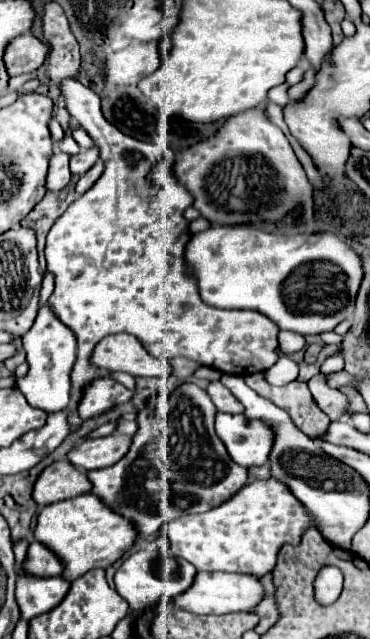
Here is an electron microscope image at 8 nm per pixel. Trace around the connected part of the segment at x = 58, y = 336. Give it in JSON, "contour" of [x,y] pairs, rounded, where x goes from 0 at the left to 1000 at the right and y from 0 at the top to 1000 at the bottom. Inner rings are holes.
{"contour":[[[119,477],[119,480],[108,480],[103,496],[97,496],[92,509],[81,512],[81,518],[59,527],[59,540],[70,552],[78,581],[70,590],[49,593],[49,599],[43,599],[49,609],[65,615],[76,631],[103,640],[124,640],[130,646],[178,640],[184,624],[189,624],[189,609],[195,609],[189,581],[205,565],[205,527],[195,521],[195,515],[178,512],[141,490],[135,477]],[[124,540],[135,543],[130,552],[124,552]],[[141,540],[146,540],[146,562],[141,562]]]}

